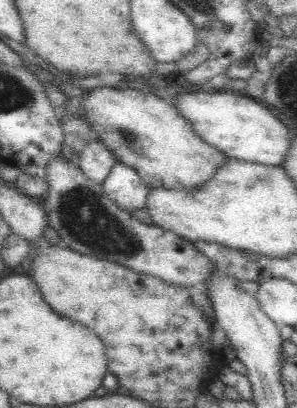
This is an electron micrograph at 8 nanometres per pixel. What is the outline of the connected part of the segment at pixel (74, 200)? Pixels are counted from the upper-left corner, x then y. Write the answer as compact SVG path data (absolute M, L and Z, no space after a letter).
M60 153L51 159L44 169L46 175L44 181L47 183L48 192L42 199L44 202L42 206L47 212L50 228L58 233L62 246L68 246L68 248L75 252L80 252L93 258L104 258L118 262L129 267L131 270L153 275L166 283L182 285L182 287L187 288L188 292L190 292L192 302L213 323L212 303L209 301L207 293L205 293L206 282L204 281L208 279L210 271L217 269L214 262L211 262L202 252L196 250L196 247L192 246L192 242L168 232L162 227L140 223L138 219L134 219L131 216L130 212L118 208L114 204L114 201L111 201L105 195L103 185L92 182L86 175L82 174L78 158L74 157L69 160Z

